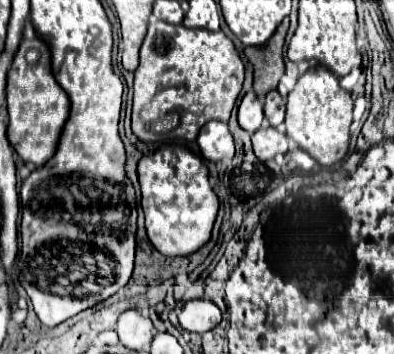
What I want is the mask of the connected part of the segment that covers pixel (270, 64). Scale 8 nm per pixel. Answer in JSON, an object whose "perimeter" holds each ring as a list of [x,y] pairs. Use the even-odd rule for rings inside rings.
{"perimeter":[[[285,18],[281,22],[281,26],[275,30],[273,38],[259,46],[259,48],[245,48],[245,56],[247,60],[253,64],[255,70],[255,82],[253,82],[253,90],[257,94],[257,98],[265,98],[265,94],[273,88],[277,88],[279,78],[285,72],[285,64],[283,64],[283,42],[285,42],[285,34],[289,28],[289,18]]]}

